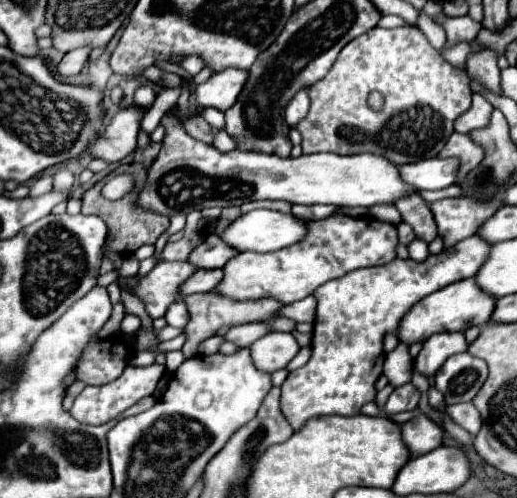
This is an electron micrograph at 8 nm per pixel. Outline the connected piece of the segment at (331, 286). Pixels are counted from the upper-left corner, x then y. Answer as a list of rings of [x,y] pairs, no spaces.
[[[480,236],[466,238],[452,246],[450,250],[444,250],[436,256],[430,256],[426,262],[414,262],[414,260],[400,260],[396,258],[394,262],[386,266],[374,266],[374,268],[360,268],[354,270],[338,280],[330,280],[318,290],[314,290],[316,298],[316,320],[314,320],[314,332],[312,332],[312,356],[306,366],[294,370],[288,374],[286,382],[282,384],[282,414],[290,422],[294,430],[300,430],[306,420],[312,416],[322,416],[322,414],[340,414],[340,416],[354,416],[360,412],[360,408],[374,400],[376,390],[374,382],[382,374],[382,364],[384,364],[384,336],[386,334],[396,334],[400,320],[404,314],[420,302],[424,296],[452,284],[464,278],[476,276],[480,266],[486,262],[486,256],[490,254],[490,244],[482,240]]]

